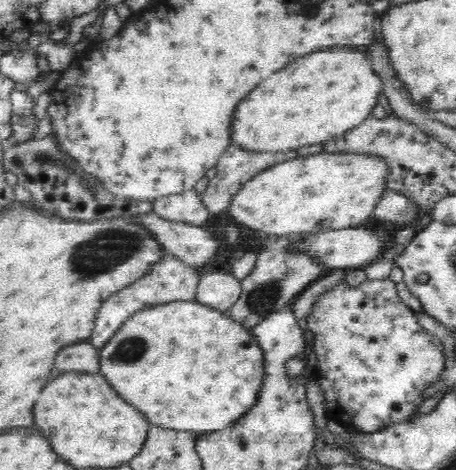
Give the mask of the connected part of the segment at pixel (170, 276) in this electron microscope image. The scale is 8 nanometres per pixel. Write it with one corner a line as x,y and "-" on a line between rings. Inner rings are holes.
164,253
161,260
149,272
133,284
111,294
103,301
95,317
94,327
89,338
90,344
103,348
110,338
121,328
121,325
137,311
175,301
195,301
200,278
207,272
220,270
231,258
217,255
217,260
203,266
189,266
174,254

